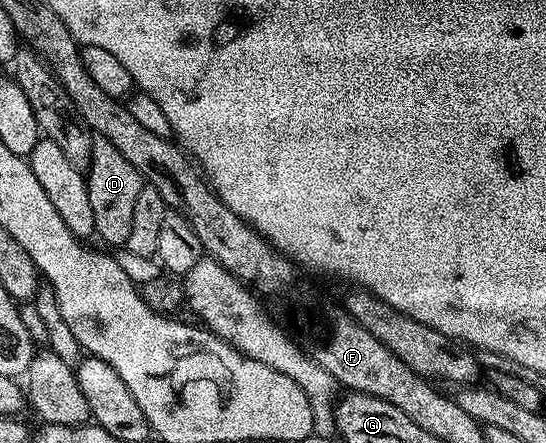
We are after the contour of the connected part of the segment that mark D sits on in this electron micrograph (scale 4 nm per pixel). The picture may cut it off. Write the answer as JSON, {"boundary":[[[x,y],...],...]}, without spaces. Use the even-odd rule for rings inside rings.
{"boundary":[[[96,136],[92,139],[92,165],[86,172],[90,209],[94,212],[95,237],[101,238],[108,246],[127,247],[130,240],[130,227],[134,217],[134,203],[138,200],[138,192],[146,185],[138,168],[110,144],[110,140]]]}

